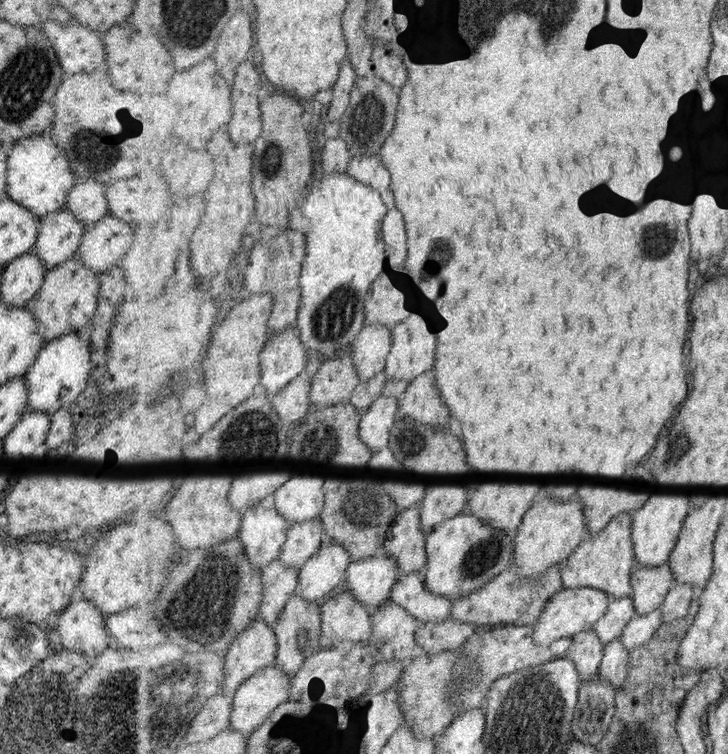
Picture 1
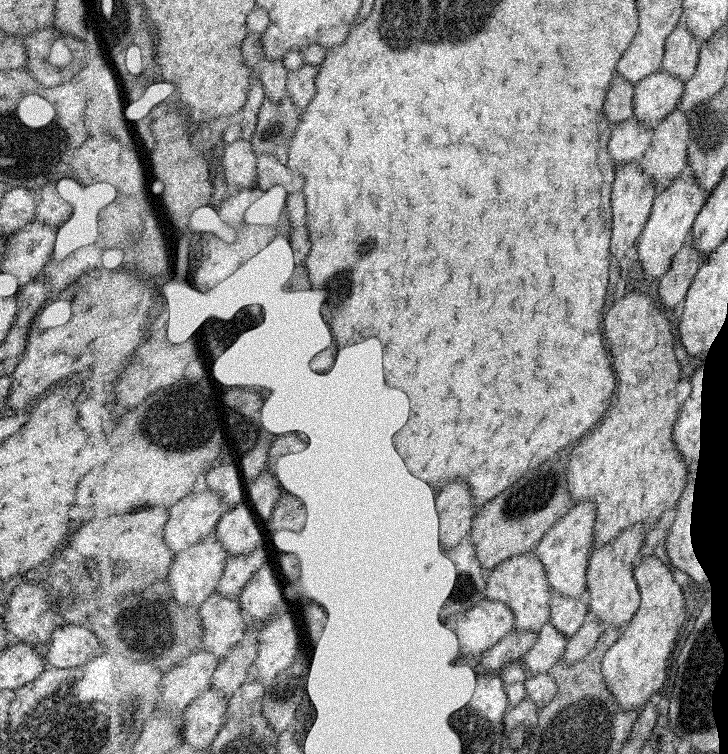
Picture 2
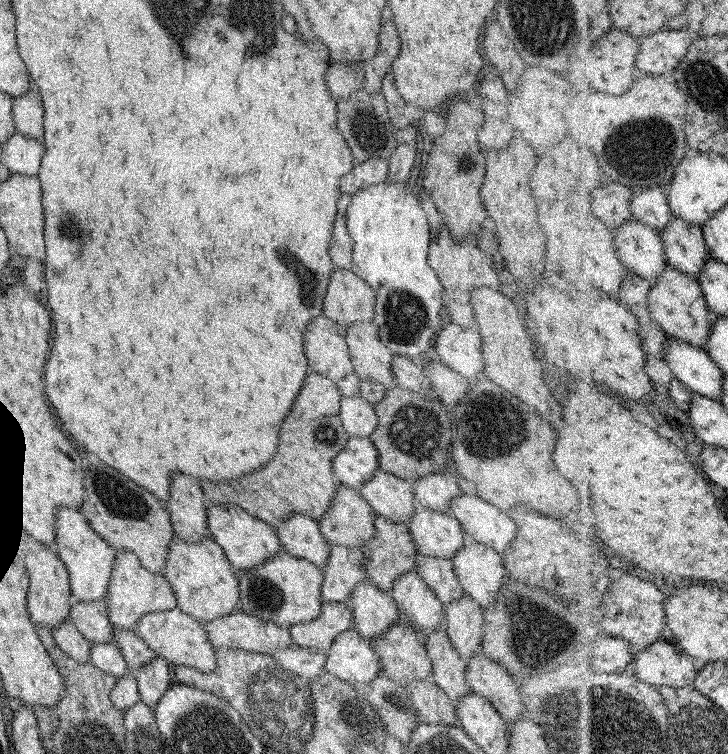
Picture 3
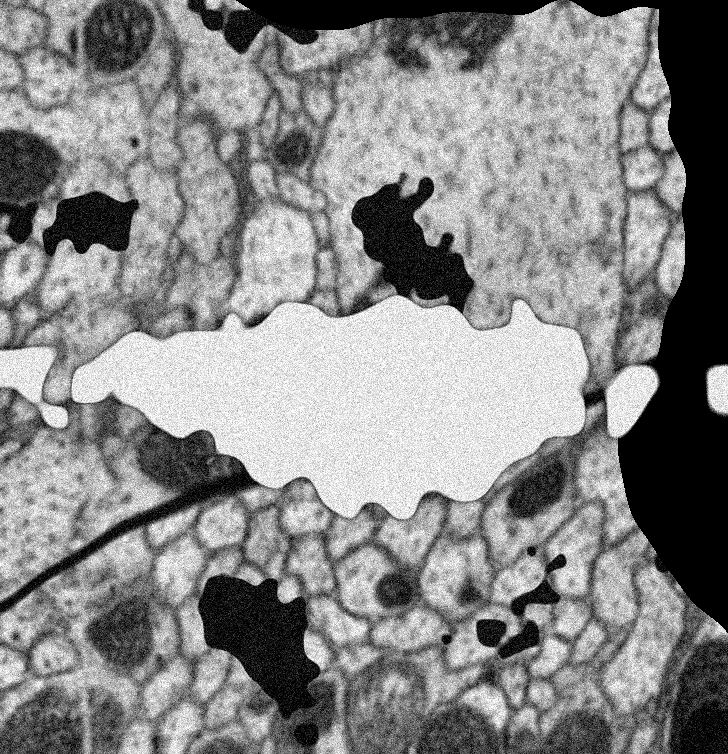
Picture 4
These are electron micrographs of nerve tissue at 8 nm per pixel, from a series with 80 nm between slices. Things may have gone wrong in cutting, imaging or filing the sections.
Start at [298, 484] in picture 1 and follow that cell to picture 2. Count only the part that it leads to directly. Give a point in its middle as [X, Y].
[245, 529]

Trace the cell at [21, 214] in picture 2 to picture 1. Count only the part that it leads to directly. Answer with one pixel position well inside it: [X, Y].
[85, 202]

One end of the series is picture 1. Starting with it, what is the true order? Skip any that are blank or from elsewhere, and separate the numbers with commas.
1, 3, 4, 2

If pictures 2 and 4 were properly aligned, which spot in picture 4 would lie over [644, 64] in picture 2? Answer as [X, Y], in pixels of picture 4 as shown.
[651, 97]

